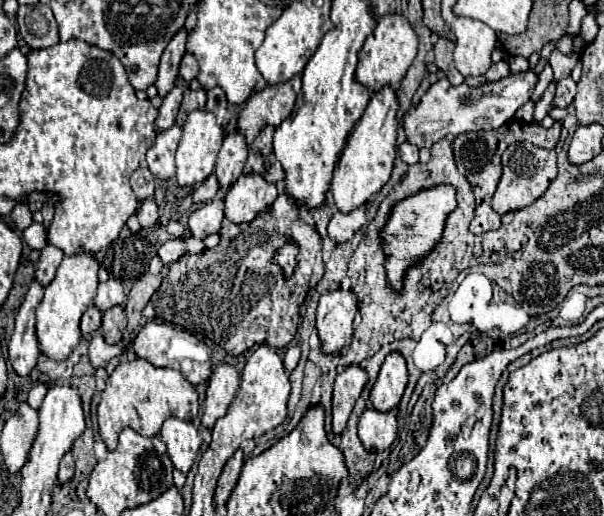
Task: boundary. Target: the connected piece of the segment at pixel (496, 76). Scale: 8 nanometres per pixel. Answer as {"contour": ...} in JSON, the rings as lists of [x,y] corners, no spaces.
{"contour":[[[499,61],[489,67],[489,71],[485,73],[485,79],[487,81],[501,81],[501,77],[507,77],[507,75],[509,75],[509,65],[505,61]]]}

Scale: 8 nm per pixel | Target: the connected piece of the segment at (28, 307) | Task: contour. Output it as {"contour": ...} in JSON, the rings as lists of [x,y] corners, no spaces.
{"contour":[[[33,281],[29,293],[25,295],[17,315],[15,315],[15,329],[9,341],[9,363],[19,377],[27,377],[33,367],[37,365],[39,357],[39,341],[35,333],[35,309],[43,299],[43,287]]]}

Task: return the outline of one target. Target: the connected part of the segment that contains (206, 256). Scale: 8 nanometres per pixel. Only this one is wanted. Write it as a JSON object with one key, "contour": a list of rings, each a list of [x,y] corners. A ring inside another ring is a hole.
{"contour":[[[279,195],[271,209],[259,217],[255,217],[251,223],[235,225],[227,219],[223,219],[221,225],[221,241],[213,249],[205,249],[201,255],[185,255],[185,259],[179,259],[169,265],[169,273],[165,275],[165,281],[157,289],[157,293],[151,297],[149,305],[143,309],[143,315],[151,319],[163,319],[171,325],[177,325],[189,333],[203,335],[217,345],[221,345],[229,355],[239,357],[253,345],[269,345],[275,349],[287,347],[299,325],[299,307],[305,301],[305,295],[317,285],[317,281],[323,279],[323,259],[321,259],[321,239],[315,231],[315,227],[301,221],[299,211],[291,203],[287,195]],[[287,239],[295,239],[301,247],[301,253],[297,257],[297,269],[291,279],[285,279],[281,269],[273,265],[271,257],[277,247],[281,247]]]}

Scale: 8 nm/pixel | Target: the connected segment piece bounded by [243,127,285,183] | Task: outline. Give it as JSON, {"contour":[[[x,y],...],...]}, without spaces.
{"contour":[[[265,127],[261,131],[261,135],[253,141],[253,145],[249,147],[249,157],[247,157],[247,165],[243,169],[243,173],[259,173],[265,181],[269,183],[277,183],[283,179],[283,169],[281,163],[275,159],[273,155],[273,127]]]}

